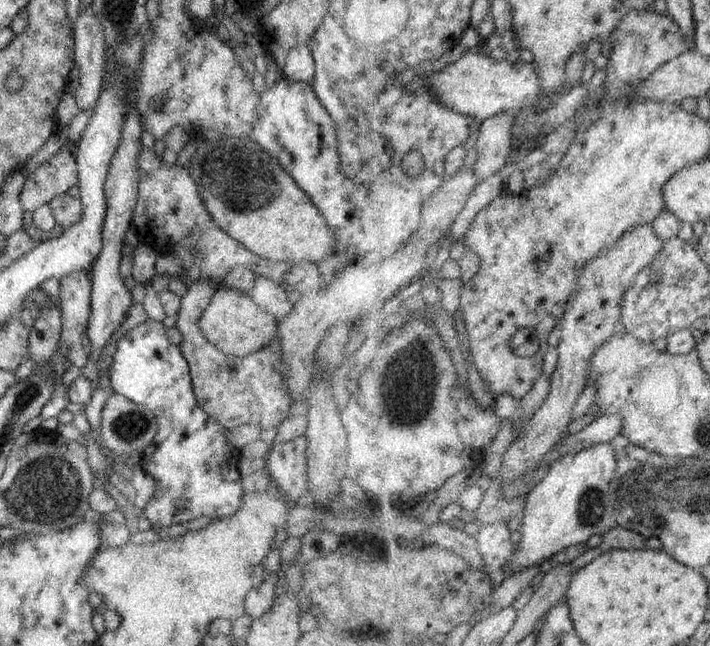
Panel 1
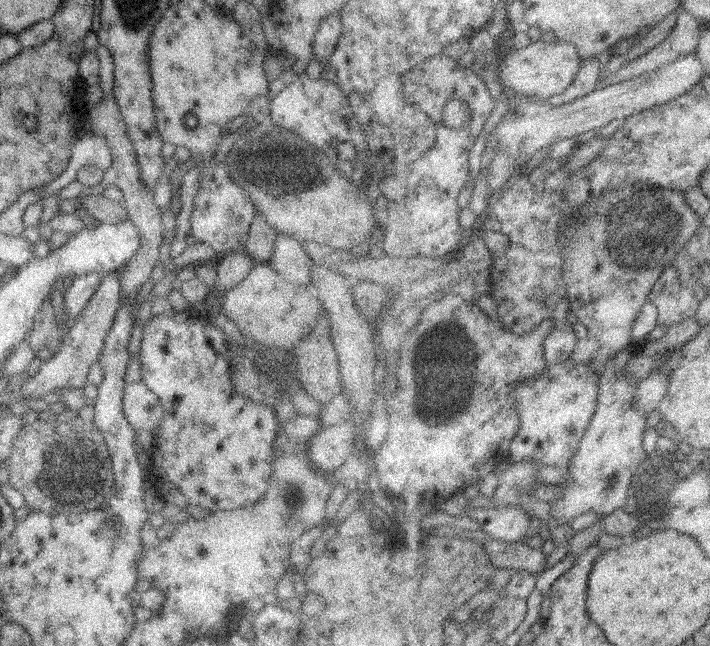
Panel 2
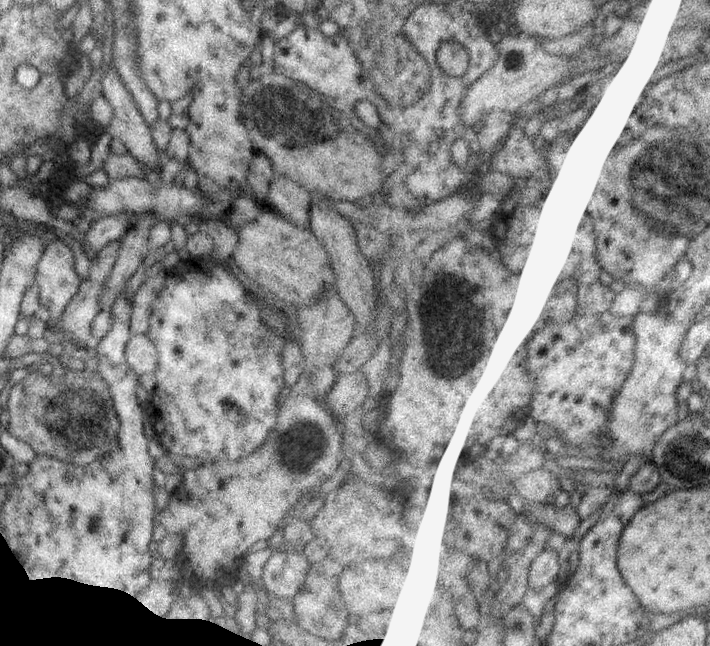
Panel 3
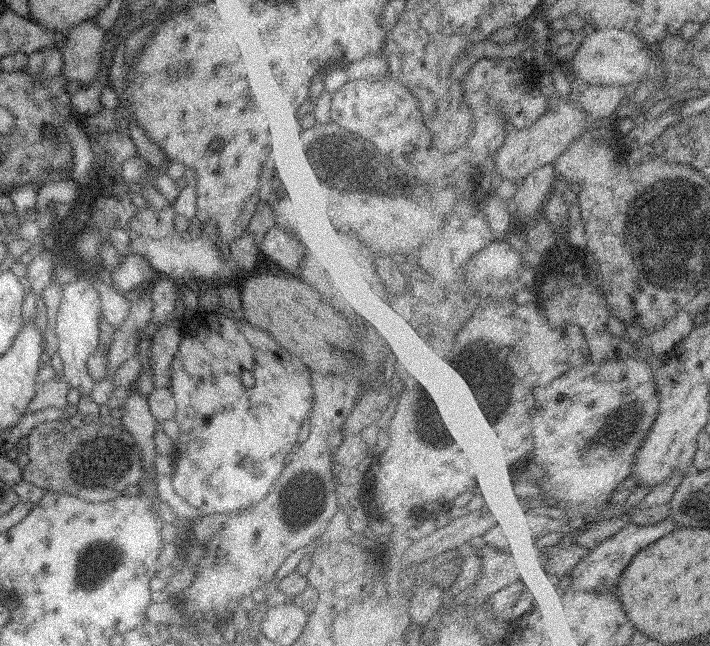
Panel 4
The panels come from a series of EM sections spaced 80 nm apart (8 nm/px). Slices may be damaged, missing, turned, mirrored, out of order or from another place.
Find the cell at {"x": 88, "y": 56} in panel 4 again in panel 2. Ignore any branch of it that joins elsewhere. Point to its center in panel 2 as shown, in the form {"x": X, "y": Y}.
{"x": 73, "y": 19}

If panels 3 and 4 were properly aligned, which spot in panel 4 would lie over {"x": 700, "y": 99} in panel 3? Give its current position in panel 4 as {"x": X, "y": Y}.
{"x": 705, "y": 144}

